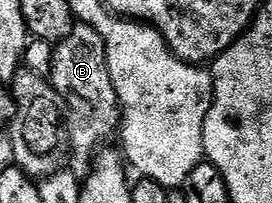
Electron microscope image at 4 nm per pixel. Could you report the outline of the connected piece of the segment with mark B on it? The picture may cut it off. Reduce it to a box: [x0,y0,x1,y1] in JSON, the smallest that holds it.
[49,24,121,178]

